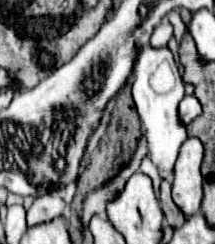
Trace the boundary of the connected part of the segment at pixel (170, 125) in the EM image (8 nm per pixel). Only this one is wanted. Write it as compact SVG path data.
M137 46L137 58L133 64L133 76L131 76L131 94L135 108L141 118L141 126L147 134L149 142L149 158L157 164L157 170L161 178L171 180L173 178L173 164L179 154L181 144L187 140L185 128L179 124L177 106L183 98L183 78L179 72L179 66L171 54L171 50L165 48L153 48L153 46Z

